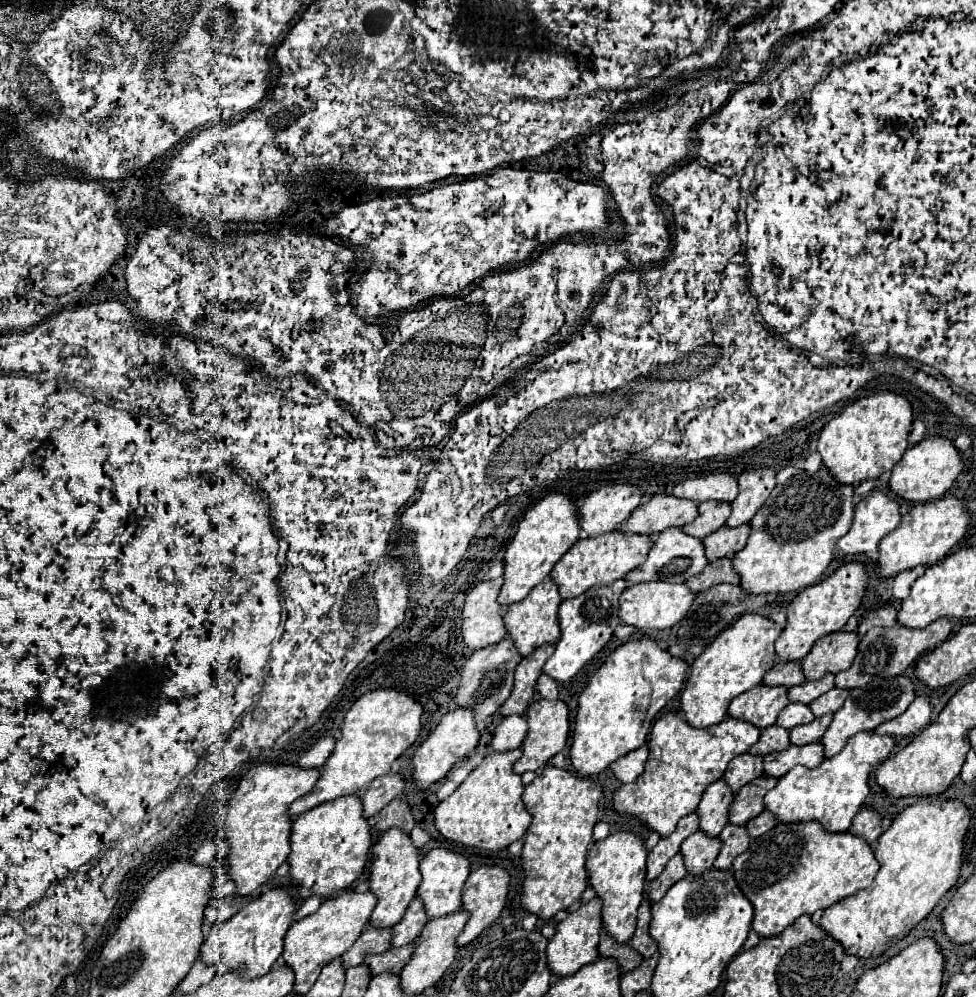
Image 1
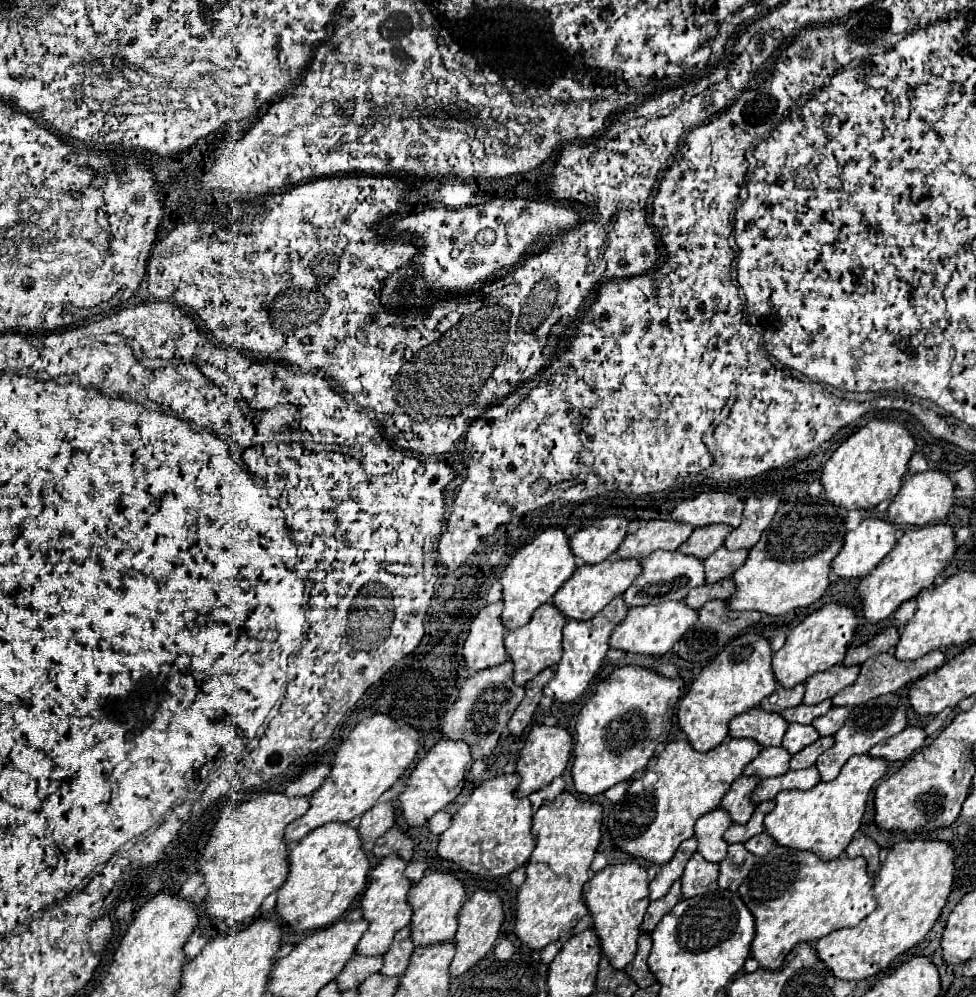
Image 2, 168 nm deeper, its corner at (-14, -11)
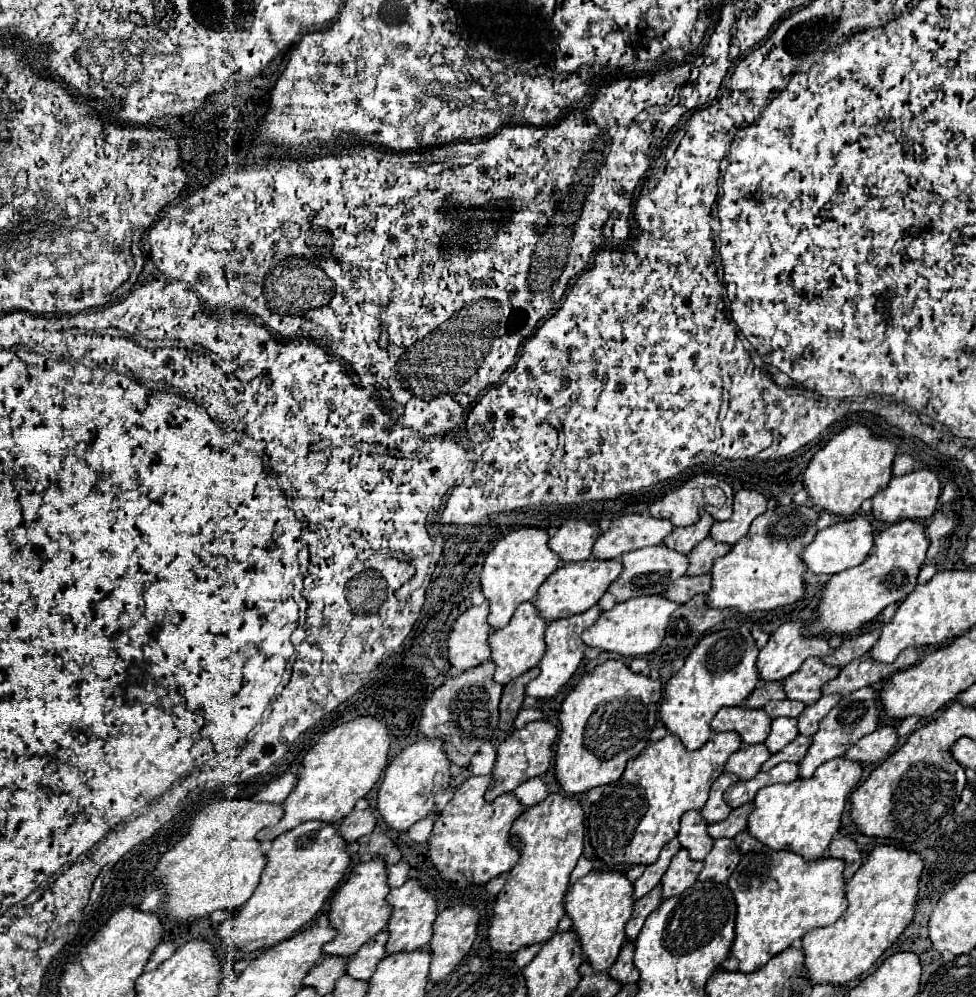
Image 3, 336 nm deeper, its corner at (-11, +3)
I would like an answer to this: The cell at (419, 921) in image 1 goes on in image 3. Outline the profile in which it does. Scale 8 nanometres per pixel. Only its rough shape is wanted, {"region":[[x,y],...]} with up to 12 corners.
{"region":[[388,930],[366,942],[348,962],[346,974],[370,980],[386,958]]}

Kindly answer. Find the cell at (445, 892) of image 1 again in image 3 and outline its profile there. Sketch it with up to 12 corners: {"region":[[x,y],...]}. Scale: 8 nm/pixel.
{"region":[[420,880],[390,890],[388,954],[428,946],[438,900]]}

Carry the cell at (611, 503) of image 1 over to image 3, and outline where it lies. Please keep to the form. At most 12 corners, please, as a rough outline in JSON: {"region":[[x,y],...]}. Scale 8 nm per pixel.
{"region":[[568,520],[550,538],[566,562],[588,560],[604,534],[598,524]]}

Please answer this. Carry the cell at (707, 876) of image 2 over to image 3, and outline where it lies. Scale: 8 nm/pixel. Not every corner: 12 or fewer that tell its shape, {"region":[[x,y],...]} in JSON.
{"region":[[680,850],[662,878],[662,898],[692,886],[704,862]]}

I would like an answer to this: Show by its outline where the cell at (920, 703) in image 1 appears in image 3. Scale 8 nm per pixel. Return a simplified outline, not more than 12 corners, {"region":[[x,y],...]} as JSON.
{"region":[[880,726],[850,746],[856,762],[884,762],[894,750],[896,726]]}

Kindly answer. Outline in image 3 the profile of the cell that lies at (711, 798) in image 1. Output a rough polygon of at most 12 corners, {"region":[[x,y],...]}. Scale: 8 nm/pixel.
{"region":[[700,810],[680,820],[678,840],[694,860],[704,860],[714,840]]}

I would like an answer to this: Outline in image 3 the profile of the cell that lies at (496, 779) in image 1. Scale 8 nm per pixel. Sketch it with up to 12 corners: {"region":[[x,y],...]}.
{"region":[[470,776],[440,812],[430,860],[452,888],[520,860],[514,792],[488,802]]}

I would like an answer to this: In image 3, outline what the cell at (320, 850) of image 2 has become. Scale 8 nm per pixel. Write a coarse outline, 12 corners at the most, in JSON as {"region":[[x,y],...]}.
{"region":[[338,826],[272,840],[258,888],[218,934],[270,948],[322,910],[350,866]]}

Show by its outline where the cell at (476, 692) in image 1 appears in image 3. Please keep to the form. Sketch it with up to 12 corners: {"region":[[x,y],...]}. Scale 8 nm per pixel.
{"region":[[492,660],[448,678],[422,708],[420,730],[444,738],[452,764],[498,726]]}

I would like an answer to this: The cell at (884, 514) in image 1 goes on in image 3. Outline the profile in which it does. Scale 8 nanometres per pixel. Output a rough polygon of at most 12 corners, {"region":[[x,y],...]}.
{"region":[[862,514],[816,534],[804,550],[814,574],[838,574],[872,550]]}

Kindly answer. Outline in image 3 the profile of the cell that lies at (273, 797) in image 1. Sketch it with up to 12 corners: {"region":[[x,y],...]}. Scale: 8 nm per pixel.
{"region":[[220,800],[152,876],[166,914],[240,908],[266,854],[256,834],[284,816],[274,802]]}

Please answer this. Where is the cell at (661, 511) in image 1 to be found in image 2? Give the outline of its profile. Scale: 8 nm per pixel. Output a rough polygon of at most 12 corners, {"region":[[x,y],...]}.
{"region":[[647,520],[631,530],[615,556],[647,558],[677,550],[693,528]]}

